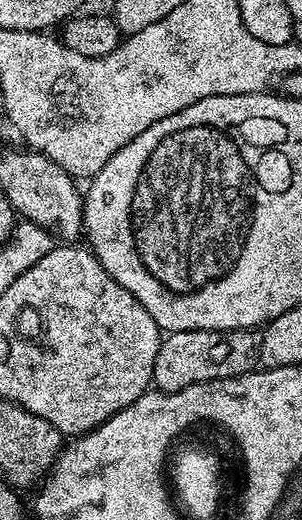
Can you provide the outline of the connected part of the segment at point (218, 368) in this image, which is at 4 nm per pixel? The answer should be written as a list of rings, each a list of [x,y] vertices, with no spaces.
[[[195,330],[168,333],[159,343],[159,351],[152,366],[151,381],[156,391],[172,394],[198,382],[237,378],[252,369],[256,349],[257,338],[251,330]]]

